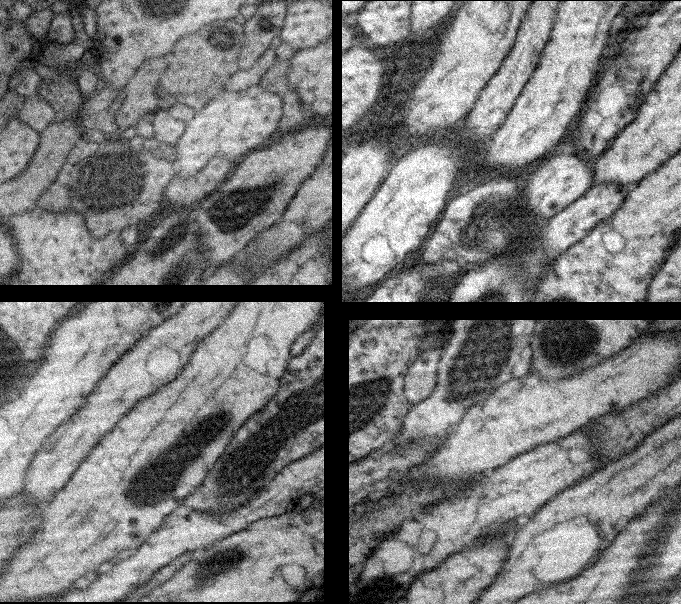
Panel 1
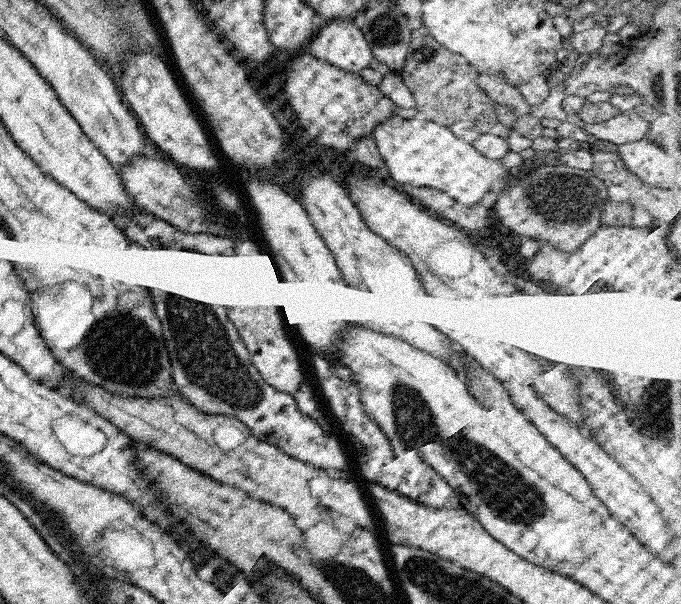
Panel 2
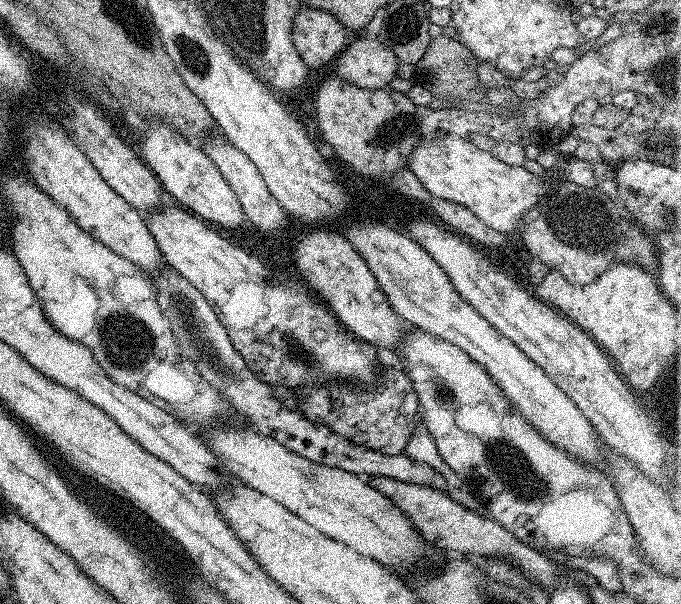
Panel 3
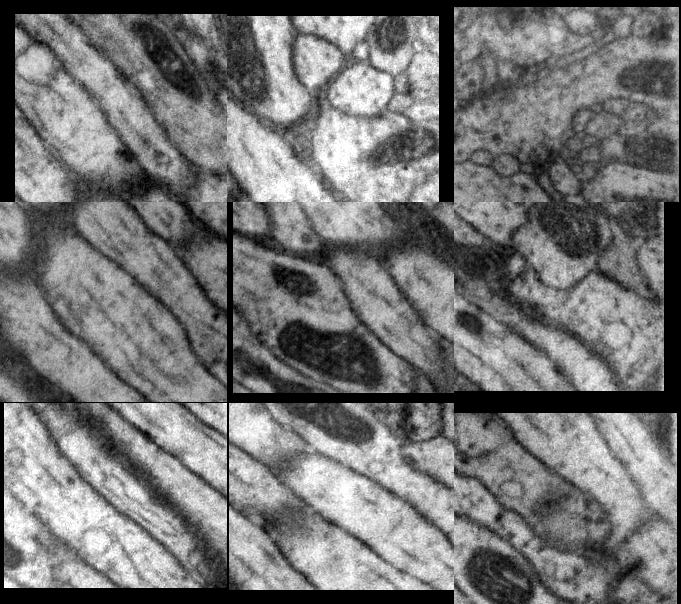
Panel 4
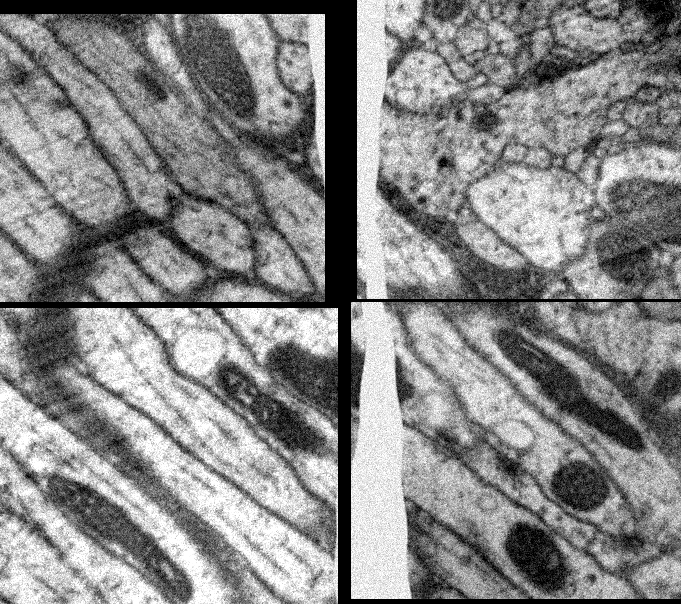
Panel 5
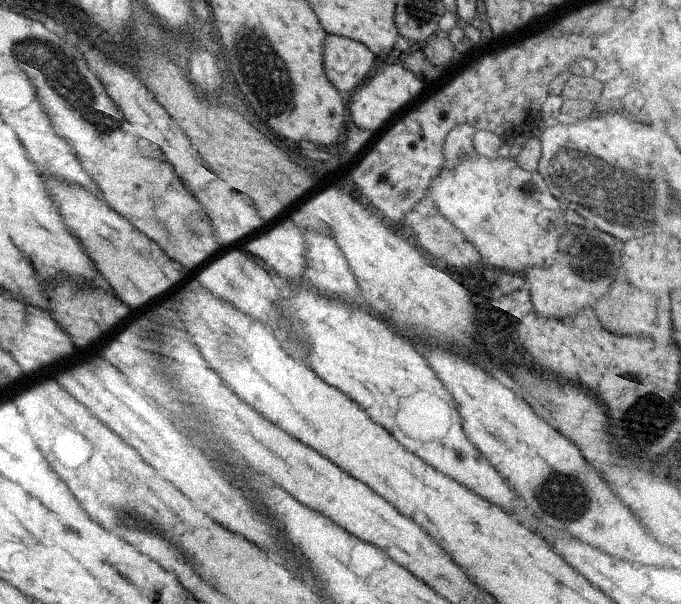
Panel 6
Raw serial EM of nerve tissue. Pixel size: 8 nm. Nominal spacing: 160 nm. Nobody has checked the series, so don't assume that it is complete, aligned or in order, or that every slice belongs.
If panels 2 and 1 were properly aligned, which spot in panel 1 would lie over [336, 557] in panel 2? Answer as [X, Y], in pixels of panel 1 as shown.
[378, 574]

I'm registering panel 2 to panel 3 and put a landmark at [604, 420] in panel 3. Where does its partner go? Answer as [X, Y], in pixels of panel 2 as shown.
[598, 443]

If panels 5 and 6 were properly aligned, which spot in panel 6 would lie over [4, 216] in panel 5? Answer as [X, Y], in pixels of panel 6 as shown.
[56, 220]

